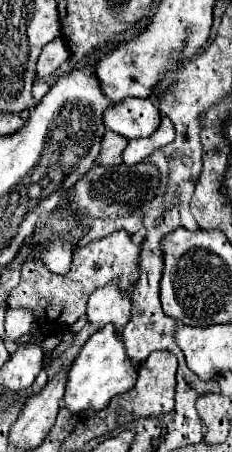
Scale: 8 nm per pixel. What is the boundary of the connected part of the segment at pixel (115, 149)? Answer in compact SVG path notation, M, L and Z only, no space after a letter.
M107 130L105 136L103 136L101 154L97 156L95 162L101 164L101 166L119 166L119 164L123 164L121 154L127 148L127 144L129 144L129 140L125 136L119 136L119 134Z

